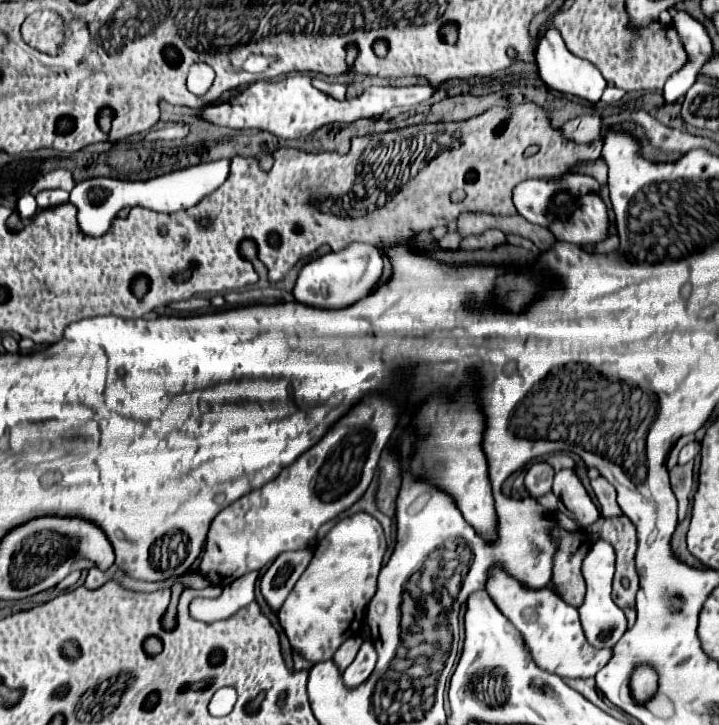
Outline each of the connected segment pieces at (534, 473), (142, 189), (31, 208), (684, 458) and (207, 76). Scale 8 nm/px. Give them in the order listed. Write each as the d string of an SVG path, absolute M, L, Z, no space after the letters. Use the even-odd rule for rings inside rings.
M537 461L526 471L526 479L524 485L530 493L530 497L538 499L544 493L552 491L552 477L554 477L554 469L545 461Z
M218 159L204 165L194 165L170 175L162 175L148 181L118 181L110 177L94 177L76 183L70 191L70 203L78 209L78 225L86 237L102 237L110 231L110 223L124 207L148 207L152 211L174 213L180 209L194 207L202 197L214 193L230 175L230 159Z
M26 193L26 195L20 197L20 201L18 201L18 211L20 211L22 217L32 217L32 215L36 213L36 209L38 209L36 199L34 199L30 193Z
M694 441L694 443L688 443L682 451L680 451L680 457L678 457L678 465L684 465L688 461L692 461L700 451L700 445Z
M194 63L190 67L190 77L188 77L188 85L190 85L190 93L194 93L196 97L202 97L208 93L208 89L214 83L214 69L206 63Z

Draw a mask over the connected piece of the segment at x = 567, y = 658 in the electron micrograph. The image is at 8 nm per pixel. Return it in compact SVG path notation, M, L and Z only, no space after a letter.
M494 569L490 573L488 595L496 603L496 607L510 619L510 623L522 633L536 665L548 673L554 673L558 677L596 677L596 673L612 659L612 649L594 649L586 637L581 626L579 612L576 607L566 605L554 591L542 589L526 589L518 581L512 581L512 577L506 577L502 569Z

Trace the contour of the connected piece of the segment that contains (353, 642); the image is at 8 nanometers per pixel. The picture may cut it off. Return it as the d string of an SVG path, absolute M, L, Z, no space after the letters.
M354 635L354 637L350 637L348 641L344 641L344 643L338 647L338 651L334 653L333 660L334 663L338 665L340 671L344 671L344 669L354 661L354 657L356 657L362 641L364 641L364 639L362 639L360 635Z

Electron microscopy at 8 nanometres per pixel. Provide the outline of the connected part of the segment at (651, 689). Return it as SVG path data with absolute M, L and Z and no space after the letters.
M636 665L636 669L632 671L632 695L638 703L646 703L648 699L652 699L658 691L658 673L652 665Z

